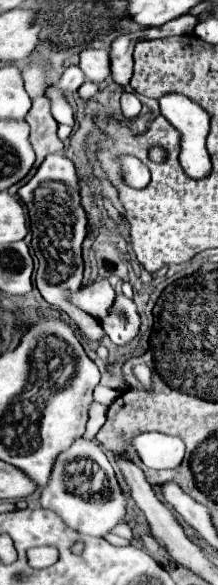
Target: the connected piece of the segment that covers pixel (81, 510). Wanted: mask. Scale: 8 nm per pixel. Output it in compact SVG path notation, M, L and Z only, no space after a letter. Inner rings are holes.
M80 437L54 463L50 483L42 489L40 505L60 515L66 527L92 537L106 537L126 517L126 497L114 477L110 461L96 441L88 441L84 437ZM76 459L78 467L72 469L72 463Z

